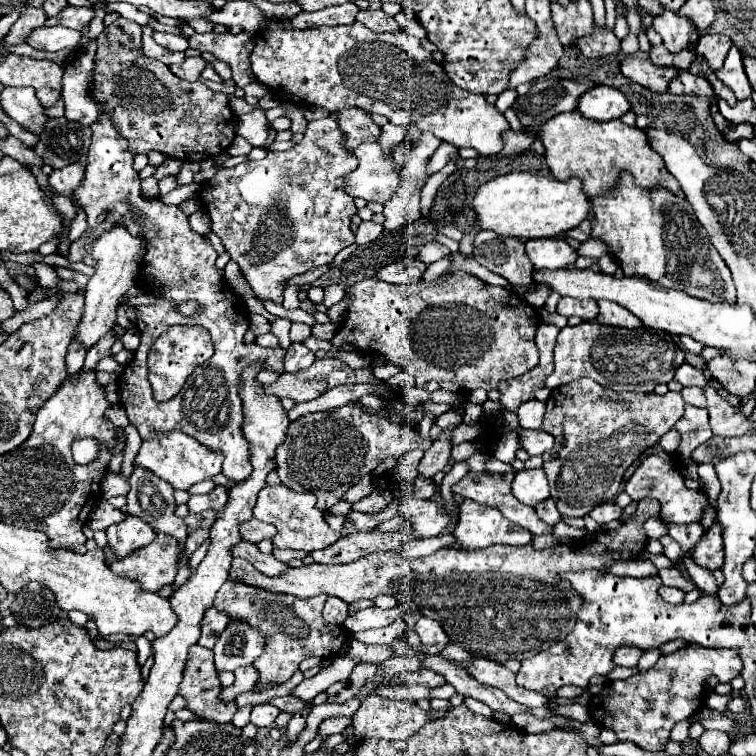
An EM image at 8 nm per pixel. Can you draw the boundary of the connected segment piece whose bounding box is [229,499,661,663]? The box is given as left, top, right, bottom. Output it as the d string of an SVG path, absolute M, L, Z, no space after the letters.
M641 499L639 509L635 511L631 521L625 521L621 527L613 531L587 533L583 539L575 541L573 545L553 545L547 549L535 549L531 541L523 547L491 545L479 551L439 549L437 553L429 557L419 557L419 559L399 557L395 551L387 551L387 553L371 553L359 561L345 563L345 565L319 565L319 563L301 565L297 569L287 569L285 573L277 577L263 575L245 559L233 559L229 579L241 581L253 587L261 587L271 593L289 593L295 597L315 597L321 593L335 595L347 603L353 603L359 599L373 599L379 593L393 595L399 603L411 603L413 599L425 617L431 617L441 623L451 643L463 647L473 657L485 657L491 661L495 659L497 663L505 663L509 659L523 661L527 657L533 657L539 651L549 649L553 643L559 643L561 639L565 639L577 623L577 613L579 613L583 599L579 599L579 593L571 589L571 583L567 583L567 579L563 579L563 575L571 571L569 565L577 565L577 571L583 571L583 569L609 569L611 565L621 563L621 561L635 561L647 545L647 533L643 525L649 517L657 517L659 511L661 507L657 499Z

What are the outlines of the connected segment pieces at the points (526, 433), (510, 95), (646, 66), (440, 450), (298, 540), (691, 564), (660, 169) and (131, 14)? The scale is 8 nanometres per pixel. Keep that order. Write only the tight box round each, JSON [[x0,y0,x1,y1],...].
[[519,429,553,455],[495,89,517,113],[621,57,679,91],[419,427,455,477],[253,485,341,551],[683,557,718,595],[539,111,685,199],[109,3,181,35]]

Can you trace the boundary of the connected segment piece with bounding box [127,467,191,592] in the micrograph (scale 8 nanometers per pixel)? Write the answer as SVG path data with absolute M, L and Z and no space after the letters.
M135 469L133 475L131 475L131 481L129 481L131 489L127 493L127 515L135 515L139 519L143 519L145 523L149 523L157 533L167 533L175 539L179 539L179 561L177 561L178 572L173 583L173 592L175 592L179 585L183 585L189 577L191 577L191 567L189 567L189 559L183 551L185 547L185 539L187 539L187 525L183 523L183 519L179 519L175 515L175 499L173 499L173 487L155 477L151 471L147 469Z

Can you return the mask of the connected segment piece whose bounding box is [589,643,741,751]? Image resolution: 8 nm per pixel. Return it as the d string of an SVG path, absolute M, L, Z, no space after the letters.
M687 643L673 655L661 655L657 659L657 663L647 671L639 671L637 675L633 675L633 677L629 677L625 681L609 681L609 683L605 683L603 691L599 695L591 697L589 713L601 727L613 729L619 741L633 741L641 749L663 751L665 745L671 741L669 737L671 737L673 725L693 717L701 709L703 697L705 697L703 683L711 675L715 675L721 683L729 683L739 673L741 673L741 659L739 659L739 655L735 650L707 649L697 644Z

